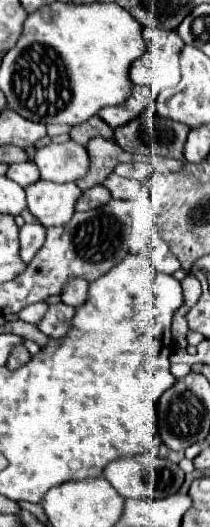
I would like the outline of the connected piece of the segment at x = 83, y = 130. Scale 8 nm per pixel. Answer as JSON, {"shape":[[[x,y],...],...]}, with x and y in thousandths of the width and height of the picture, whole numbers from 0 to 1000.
{"shape":[[[438,220],[419,231],[400,231],[400,235],[381,235],[381,239],[352,239],[352,243],[333,247],[333,262],[343,262],[352,269],[390,273],[390,277],[410,277],[410,273],[419,273],[438,262],[457,262],[457,258],[505,262],[505,266],[524,266],[524,262],[543,258],[543,247],[533,247],[495,228],[476,228],[467,220]]]}

